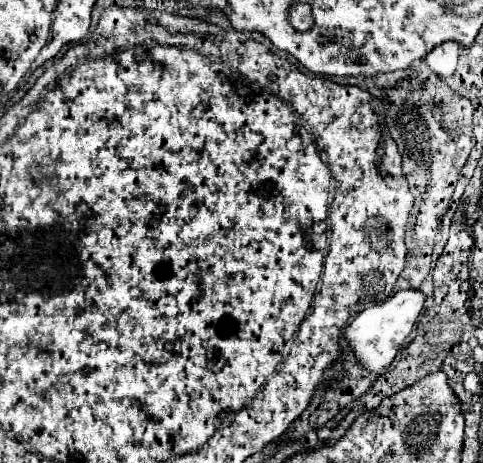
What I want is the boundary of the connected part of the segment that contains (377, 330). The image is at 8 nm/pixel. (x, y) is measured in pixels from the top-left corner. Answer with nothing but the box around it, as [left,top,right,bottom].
[345,290,425,372]

